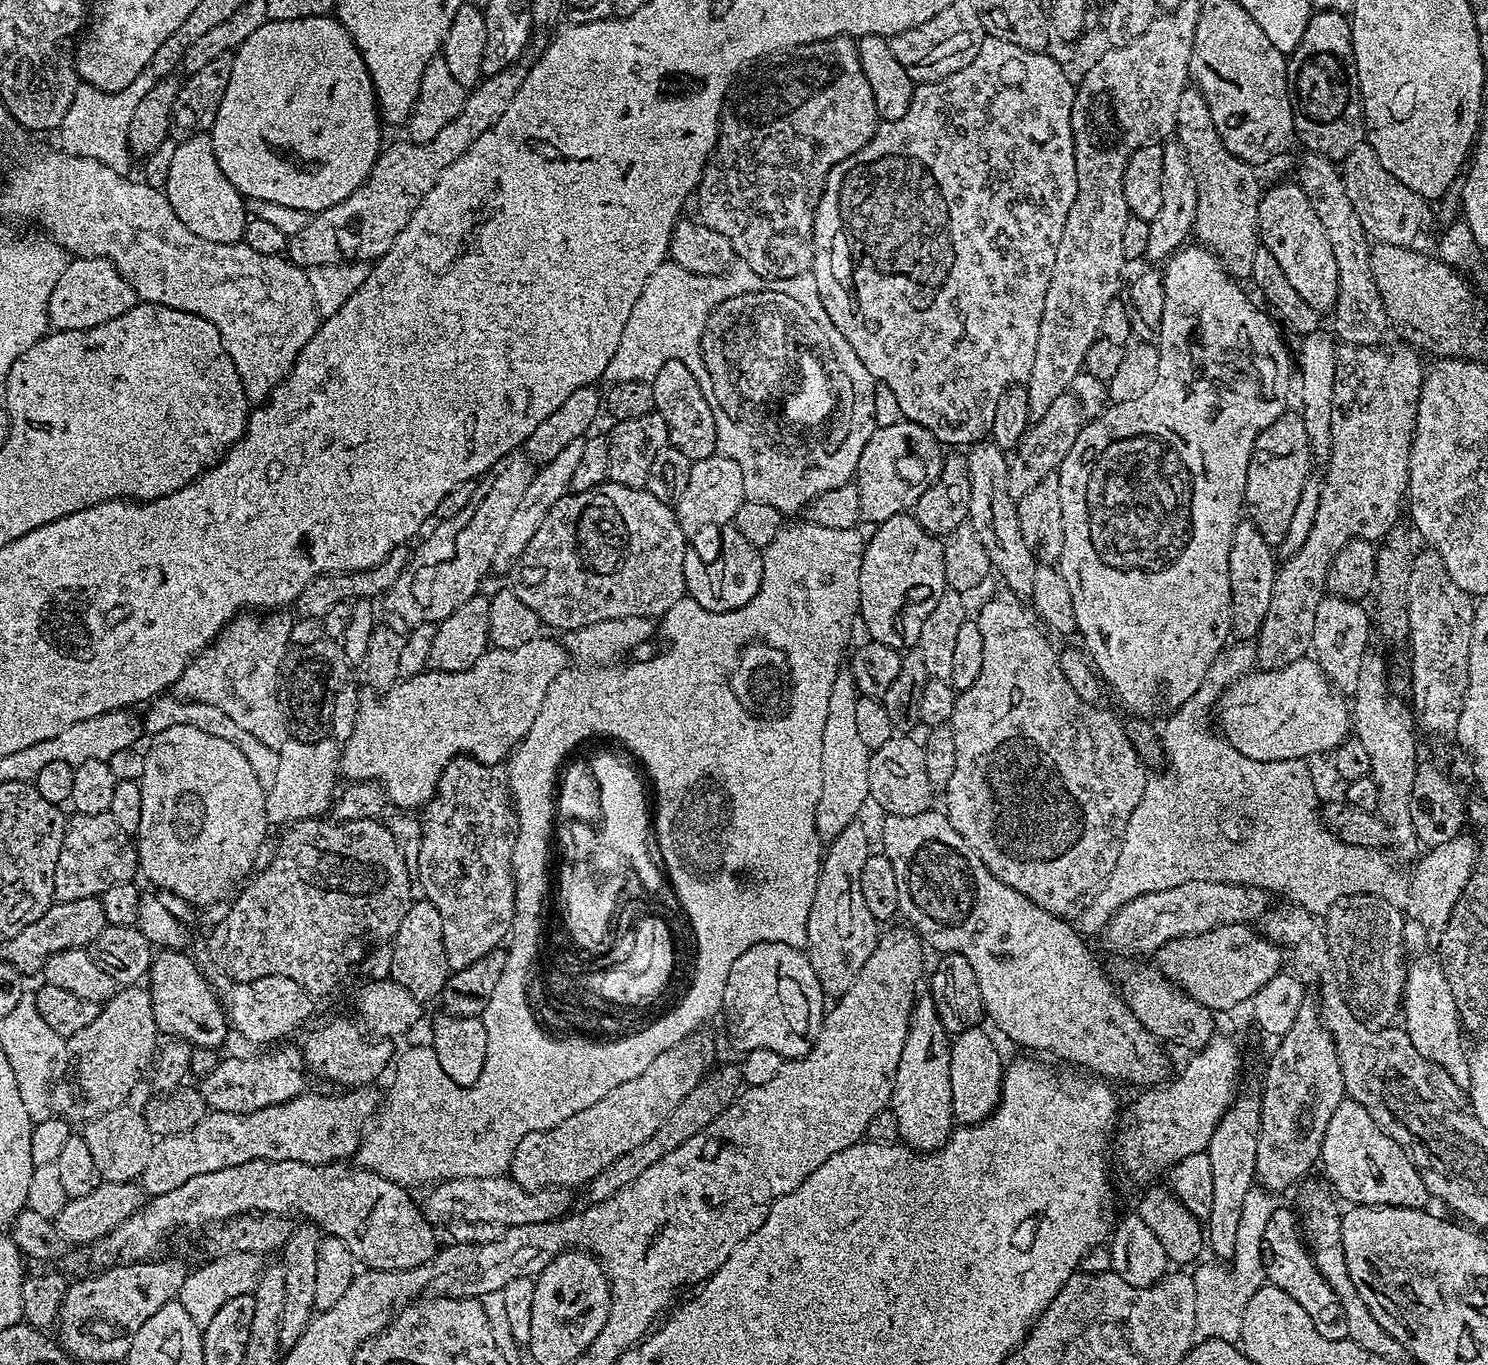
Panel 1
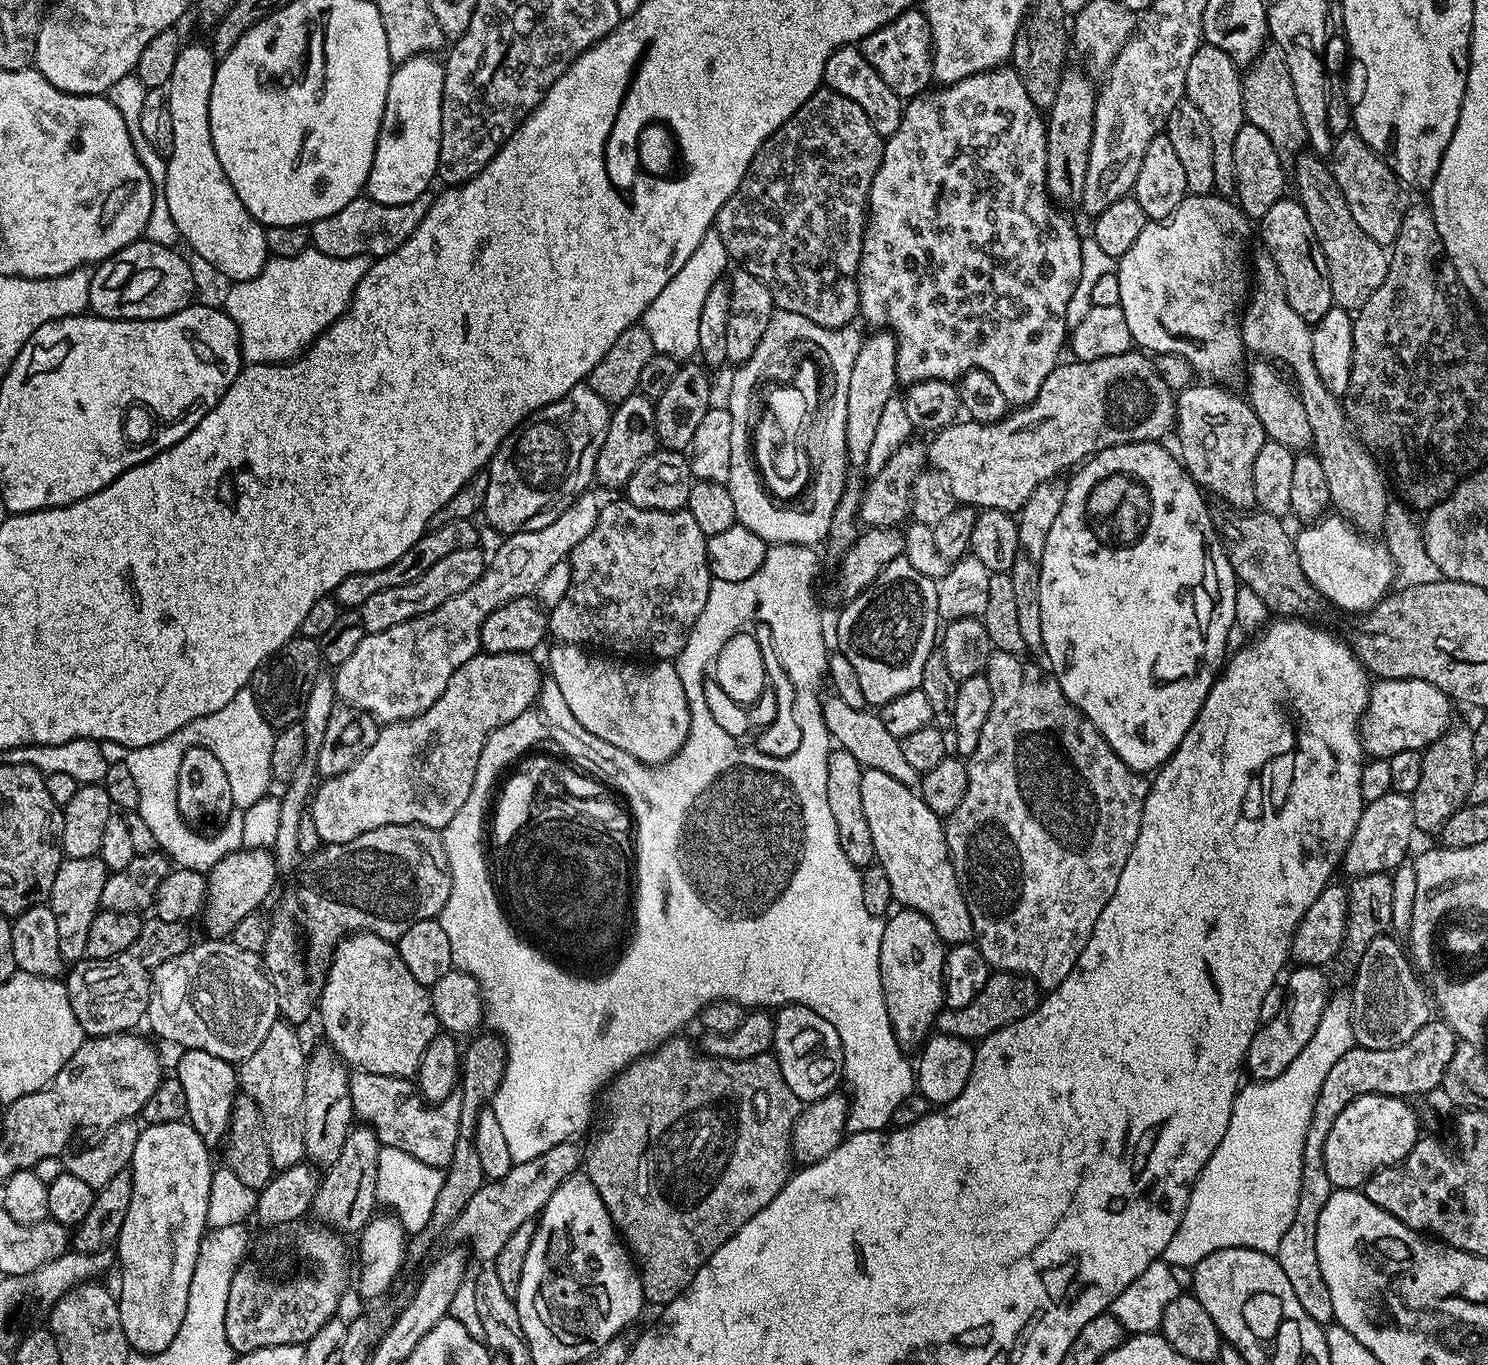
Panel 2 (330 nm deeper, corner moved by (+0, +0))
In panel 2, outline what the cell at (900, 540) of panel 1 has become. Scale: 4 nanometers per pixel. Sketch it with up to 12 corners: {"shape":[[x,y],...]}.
{"shape":[[890,562],[843,605],[835,647],[865,705],[920,687],[933,577]]}

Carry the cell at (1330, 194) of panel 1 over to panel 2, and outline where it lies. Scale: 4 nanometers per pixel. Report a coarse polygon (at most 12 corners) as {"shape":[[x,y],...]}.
{"shape":[[1269,43],[1242,76],[1245,121],[1281,160],[1308,148],[1290,66]]}

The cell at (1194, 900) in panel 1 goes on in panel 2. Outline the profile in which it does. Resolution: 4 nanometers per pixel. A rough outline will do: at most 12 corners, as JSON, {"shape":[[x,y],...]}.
{"shape":[[1411,796],[1364,805],[1342,861],[1352,878],[1409,859]]}

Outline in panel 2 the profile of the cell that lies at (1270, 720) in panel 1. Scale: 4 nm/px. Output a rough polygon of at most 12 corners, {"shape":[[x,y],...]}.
{"shape":[[1377,679],[1360,718],[1365,753],[1428,748],[1454,704],[1425,680]]}

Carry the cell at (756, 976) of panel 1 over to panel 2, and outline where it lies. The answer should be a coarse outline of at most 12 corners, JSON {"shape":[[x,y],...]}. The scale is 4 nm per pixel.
{"shape":[[801,1004],[775,1013],[772,1052],[801,1102],[837,1091],[838,1030]]}

